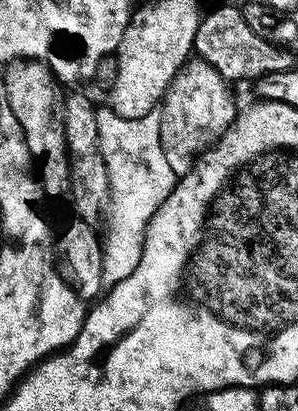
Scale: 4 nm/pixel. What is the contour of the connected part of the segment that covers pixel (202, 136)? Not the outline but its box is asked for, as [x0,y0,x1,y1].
[161,60,239,176]

